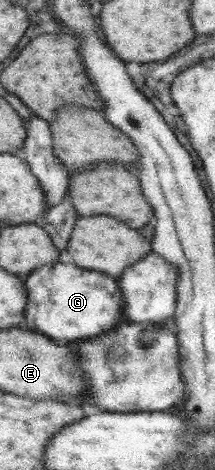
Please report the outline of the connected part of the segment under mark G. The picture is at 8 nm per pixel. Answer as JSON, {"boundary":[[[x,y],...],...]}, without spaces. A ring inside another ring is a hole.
{"boundary":[[[63,259],[54,264],[45,264],[36,270],[32,270],[32,273],[23,277],[23,280],[27,290],[24,326],[32,332],[46,335],[57,343],[93,338],[93,336],[105,334],[105,332],[126,320],[121,311],[123,298],[118,280],[108,277],[104,273],[80,268],[67,259]]]}

